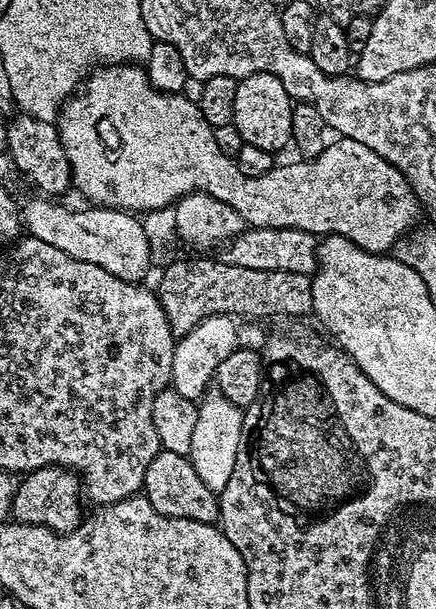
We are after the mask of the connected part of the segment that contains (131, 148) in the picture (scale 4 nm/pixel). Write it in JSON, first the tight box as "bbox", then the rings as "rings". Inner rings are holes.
{"bbox":[56,62,420,254],"rings":[[[131,62],[128,64],[106,64],[99,66],[86,77],[79,91],[75,92],[69,100],[62,106],[62,111],[56,121],[58,125],[58,133],[62,139],[64,146],[64,154],[70,163],[70,175],[72,184],[75,189],[79,188],[84,195],[87,196],[89,203],[94,206],[104,208],[118,208],[122,212],[131,214],[145,214],[155,212],[161,208],[168,208],[178,203],[183,196],[189,196],[191,192],[203,192],[212,198],[216,198],[220,202],[224,202],[228,206],[232,206],[232,210],[236,210],[236,214],[240,214],[240,218],[244,218],[246,225],[252,228],[299,228],[305,232],[311,232],[314,236],[325,238],[328,236],[343,236],[348,238],[356,246],[360,246],[369,252],[377,252],[386,254],[395,247],[404,236],[407,235],[415,227],[414,219],[418,216],[418,208],[420,212],[420,201],[418,195],[415,194],[412,186],[408,182],[408,178],[404,178],[404,174],[400,174],[400,170],[396,170],[396,166],[392,166],[388,162],[384,162],[384,158],[380,158],[380,154],[376,154],[376,150],[368,150],[368,146],[364,146],[355,140],[347,140],[338,138],[327,143],[326,148],[314,160],[304,160],[301,158],[295,159],[295,164],[286,164],[276,166],[268,174],[260,174],[260,178],[248,178],[244,174],[240,174],[240,166],[237,159],[232,156],[225,156],[220,151],[220,146],[216,146],[215,128],[209,122],[202,119],[201,112],[197,111],[195,105],[186,102],[181,94],[172,92],[157,92],[150,85],[150,79],[146,76],[145,67],[139,66],[137,63]]]}

